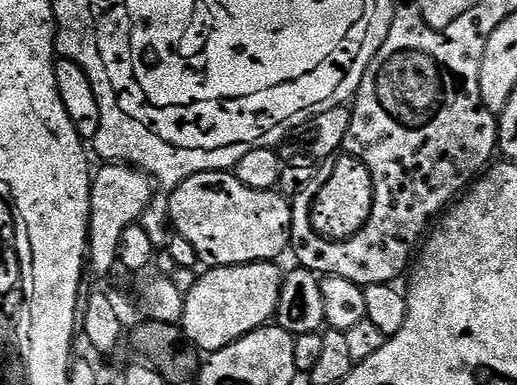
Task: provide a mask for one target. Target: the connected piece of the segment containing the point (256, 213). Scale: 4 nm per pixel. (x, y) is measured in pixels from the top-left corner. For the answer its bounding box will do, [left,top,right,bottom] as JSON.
[168,171,294,268]

